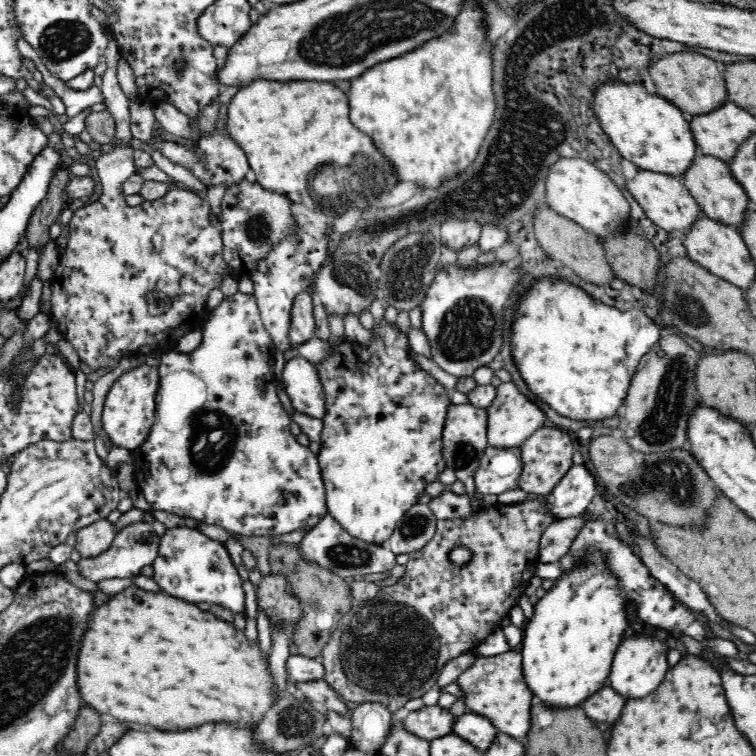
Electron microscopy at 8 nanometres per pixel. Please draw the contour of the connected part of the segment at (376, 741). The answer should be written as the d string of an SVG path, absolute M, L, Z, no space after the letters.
M364 703L351 714L352 736L349 745L356 751L375 755L392 736L395 714L380 703Z

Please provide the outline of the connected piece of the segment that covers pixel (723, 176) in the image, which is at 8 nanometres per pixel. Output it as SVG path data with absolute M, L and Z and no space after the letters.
M694 154L680 179L690 192L702 215L738 227L743 211L749 207L747 195L730 174L726 161L710 154Z

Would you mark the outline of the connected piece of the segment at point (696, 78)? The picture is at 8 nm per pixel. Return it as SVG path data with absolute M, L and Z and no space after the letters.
M692 52L666 54L664 58L652 62L652 66L648 66L648 71L657 93L682 112L691 115L710 112L712 108L718 108L727 100L720 64L702 54L692 54Z

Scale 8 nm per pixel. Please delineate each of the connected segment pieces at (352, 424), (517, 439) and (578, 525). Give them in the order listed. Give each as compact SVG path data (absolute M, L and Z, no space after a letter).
M385 321L384 323L385 325L382 325L380 328L376 325L374 326L372 332L375 336L375 341L371 347L354 344L354 342L349 342L346 337L338 342L330 341L331 356L317 365L321 372L327 404L327 413L323 418L324 428L320 438L321 449L320 453L318 453L318 461L326 485L329 515L338 521L338 524L350 536L368 544L374 543L374 545L382 546L386 546L394 529L397 527L397 523L406 510L417 502L417 497L424 491L426 484L435 481L438 471L444 468L439 447L441 446L441 432L446 416L446 406L451 402L450 396L446 395L446 391L444 391L444 387L434 377L429 375L427 371L421 369L412 359L412 350L409 346L407 335L401 333L397 326L390 326Z
M511 382L496 387L494 400L485 409L487 443L496 448L519 447L534 432L544 427L546 422L546 415L536 406L536 403L530 402Z
M586 510L584 514L550 522L542 532L538 544L538 558L541 562L557 564L558 558L566 552L570 542L576 538L576 534L587 523L588 518L590 513Z

